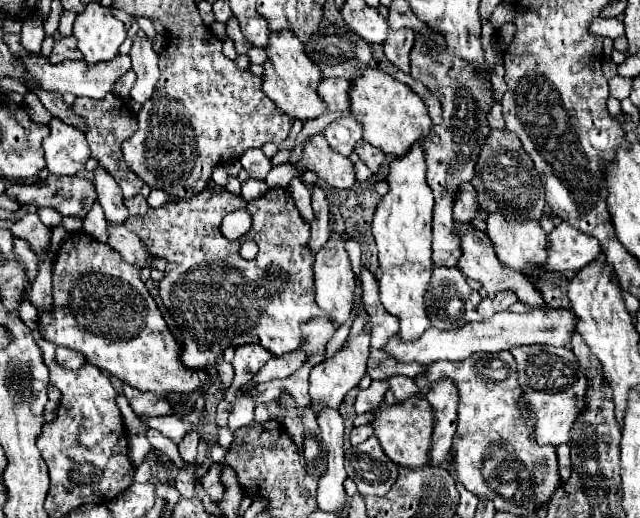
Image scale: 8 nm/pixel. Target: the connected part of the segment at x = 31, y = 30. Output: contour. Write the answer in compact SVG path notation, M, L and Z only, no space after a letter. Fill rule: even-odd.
M31 17L23 21L23 31L21 31L21 43L27 51L31 53L39 53L41 51L41 43L45 38L43 31L43 21L39 17L31 19Z

